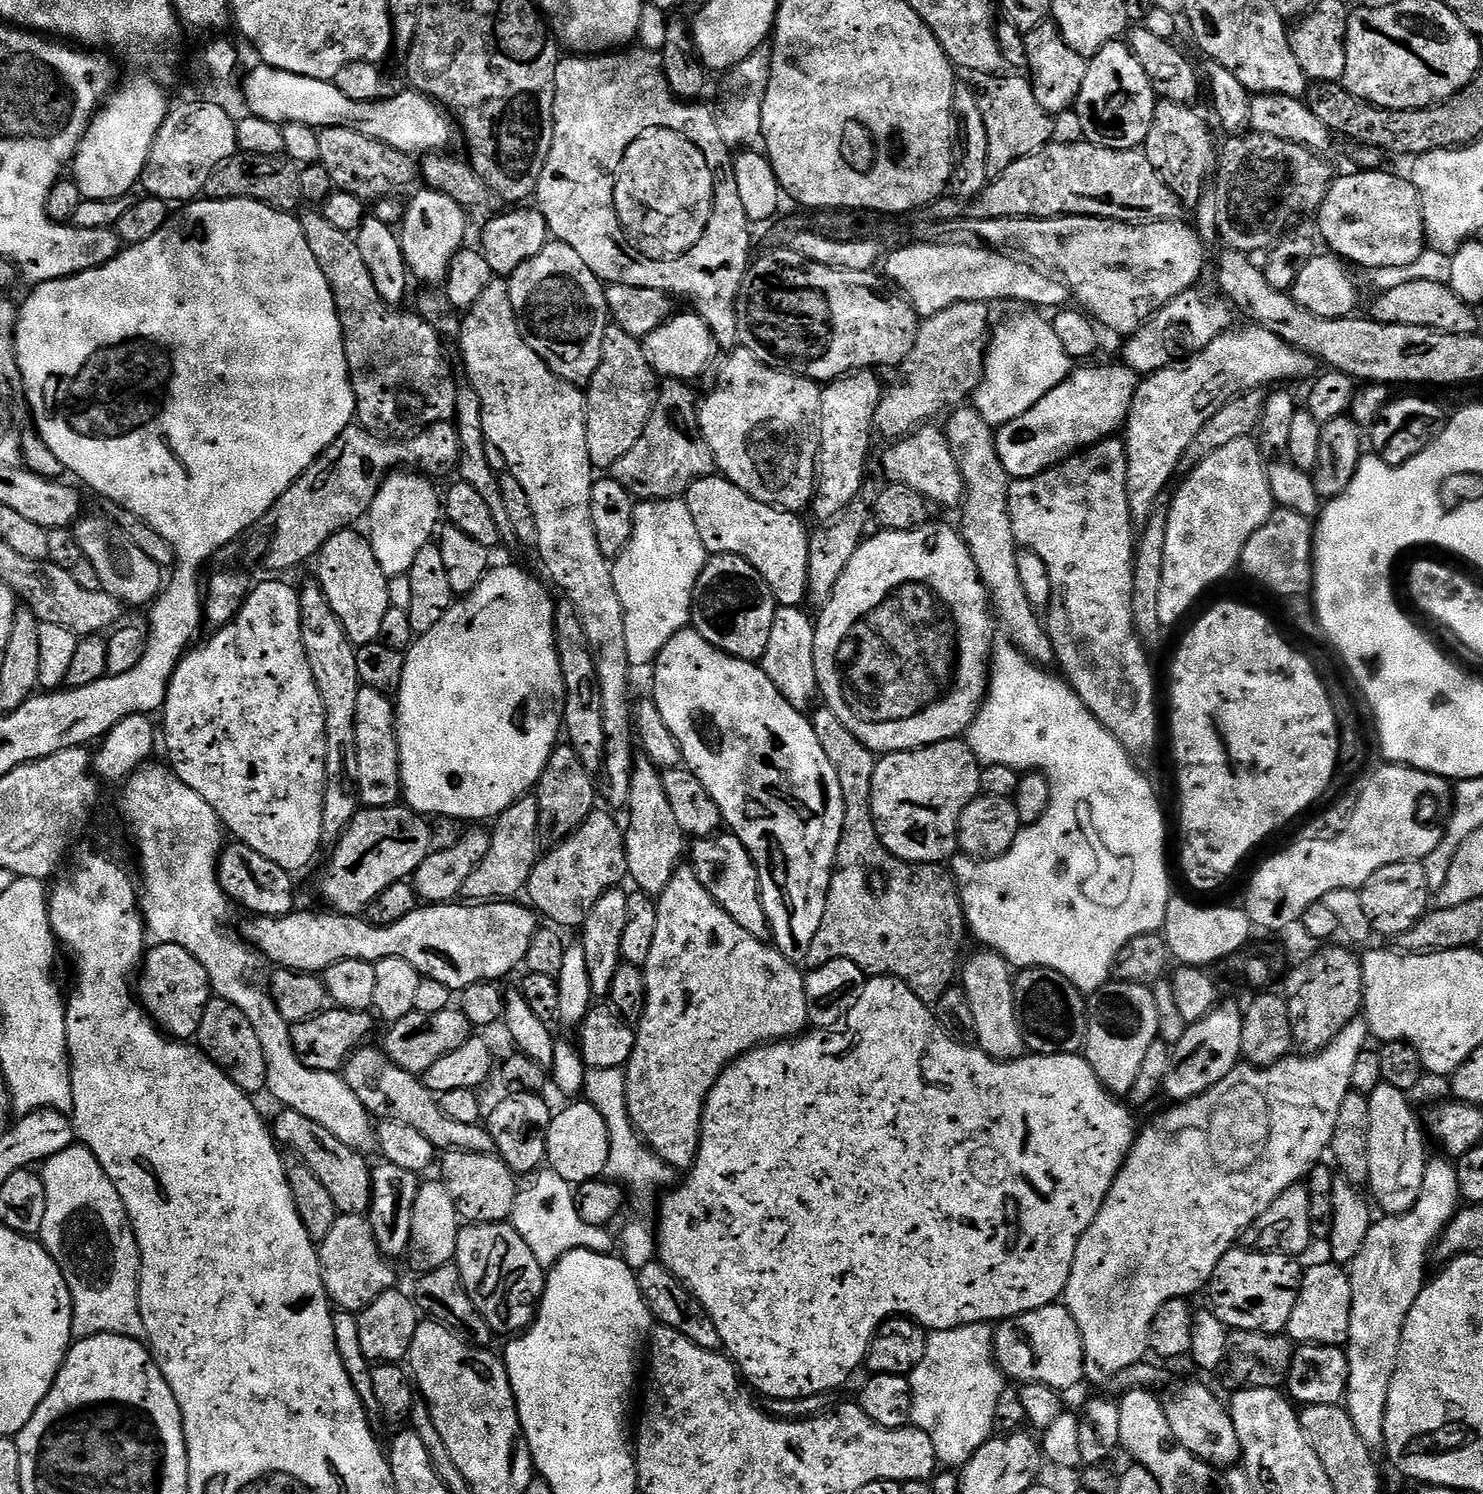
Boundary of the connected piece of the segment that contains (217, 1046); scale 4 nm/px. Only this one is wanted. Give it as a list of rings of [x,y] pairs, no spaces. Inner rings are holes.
[[[219,998],[209,999],[206,1014],[202,1014],[202,1026],[198,1026],[194,1037],[201,1052],[216,1061],[222,1071],[238,1086],[249,1094],[264,1092],[268,1087],[268,1067],[266,1054],[262,1054],[262,1046],[258,1042],[258,1034],[254,1034],[254,1026],[250,1026],[250,1018],[234,1006],[234,1002],[226,1002]]]

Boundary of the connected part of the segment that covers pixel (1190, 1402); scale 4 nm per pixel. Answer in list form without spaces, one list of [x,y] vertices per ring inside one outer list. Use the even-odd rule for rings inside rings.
[[[1182,1385],[1172,1397],[1164,1400],[1164,1409],[1166,1418],[1170,1418],[1170,1430],[1174,1430],[1174,1438],[1186,1446],[1190,1454],[1217,1470],[1227,1470],[1241,1463],[1240,1443],[1229,1405],[1225,1401],[1223,1404],[1206,1385]]]

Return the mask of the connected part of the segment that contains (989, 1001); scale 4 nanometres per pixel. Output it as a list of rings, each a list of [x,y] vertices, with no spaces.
[[[979,951],[962,964],[962,987],[970,998],[970,1010],[974,1010],[975,1043],[996,1060],[1019,1060],[1026,1049],[1014,1010],[1013,969],[997,952]]]

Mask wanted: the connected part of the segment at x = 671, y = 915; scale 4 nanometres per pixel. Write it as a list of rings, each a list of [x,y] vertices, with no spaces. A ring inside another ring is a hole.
[[[681,866],[676,869],[666,890],[660,893],[656,900],[656,913],[658,914],[658,930],[654,930],[654,943],[650,946],[650,958],[646,958],[646,962],[642,965],[644,985],[646,986],[644,1013],[640,1015],[636,1028],[634,1054],[630,1054],[627,1065],[623,1069],[626,1106],[629,1108],[633,1126],[645,1144],[652,1148],[654,1154],[672,1168],[687,1170],[696,1160],[696,1151],[700,1145],[700,1123],[704,1113],[704,1103],[714,1082],[718,1082],[718,1078],[728,1069],[728,1066],[742,1054],[749,1052],[751,1048],[758,1048],[761,1044],[770,1044],[777,1040],[795,1038],[809,1027],[806,990],[804,989],[805,973],[793,961],[784,957],[776,947],[769,946],[765,941],[746,934],[746,930],[742,930],[742,926],[738,926],[738,922],[734,922],[734,918],[730,918],[730,914],[726,914],[726,910],[722,910],[722,906],[718,906],[718,902],[706,890],[706,886],[702,886],[702,882],[698,882],[691,866]]]

